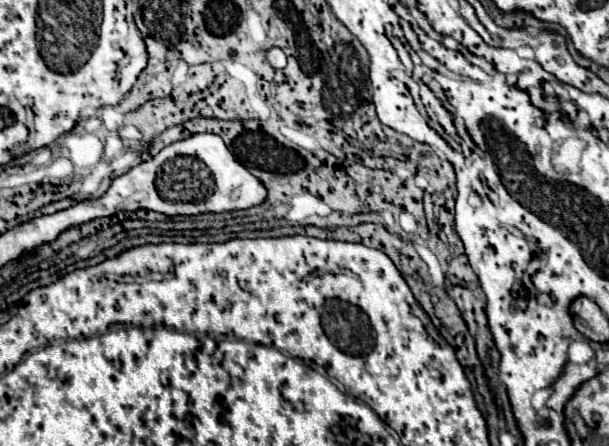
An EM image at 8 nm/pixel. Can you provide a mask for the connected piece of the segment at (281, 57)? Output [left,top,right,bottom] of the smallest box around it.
[266,47,286,68]

